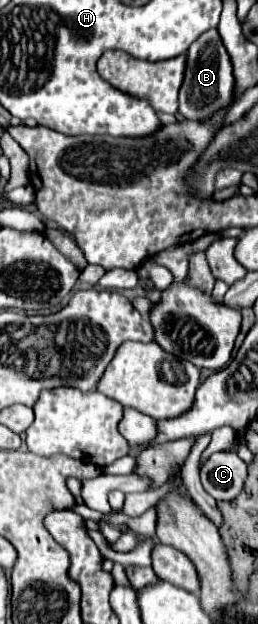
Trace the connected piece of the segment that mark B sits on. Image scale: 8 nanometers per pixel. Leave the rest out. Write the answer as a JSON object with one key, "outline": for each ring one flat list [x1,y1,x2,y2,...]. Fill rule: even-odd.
{"outline":[[210,28,202,36,198,36,186,52,186,70,178,96,178,112,188,120,204,120,208,118,208,106,226,106,232,100,232,88,232,62,218,30]]}

